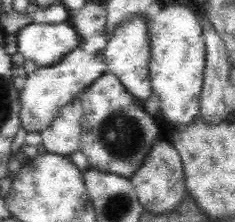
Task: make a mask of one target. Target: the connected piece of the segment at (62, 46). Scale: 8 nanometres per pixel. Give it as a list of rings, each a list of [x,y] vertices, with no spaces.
[[[42,18],[26,25],[16,33],[17,52],[22,53],[24,59],[34,61],[38,68],[45,68],[62,61],[62,58],[81,45],[81,39],[70,21],[64,23],[46,23]]]

